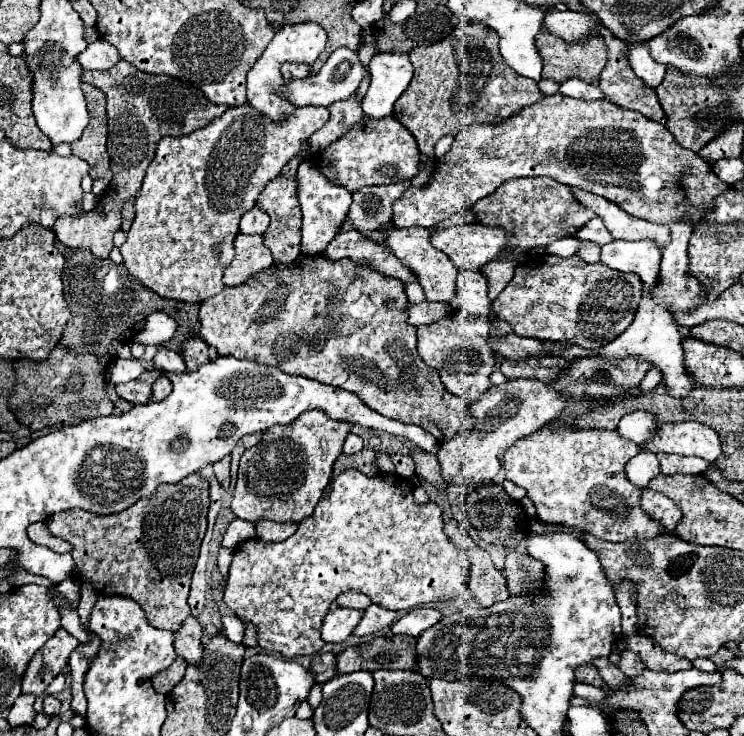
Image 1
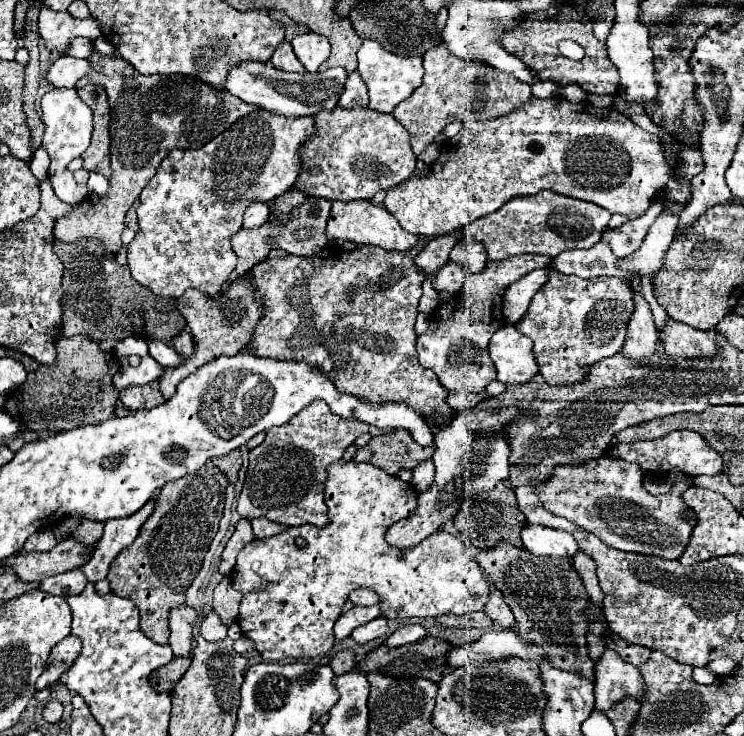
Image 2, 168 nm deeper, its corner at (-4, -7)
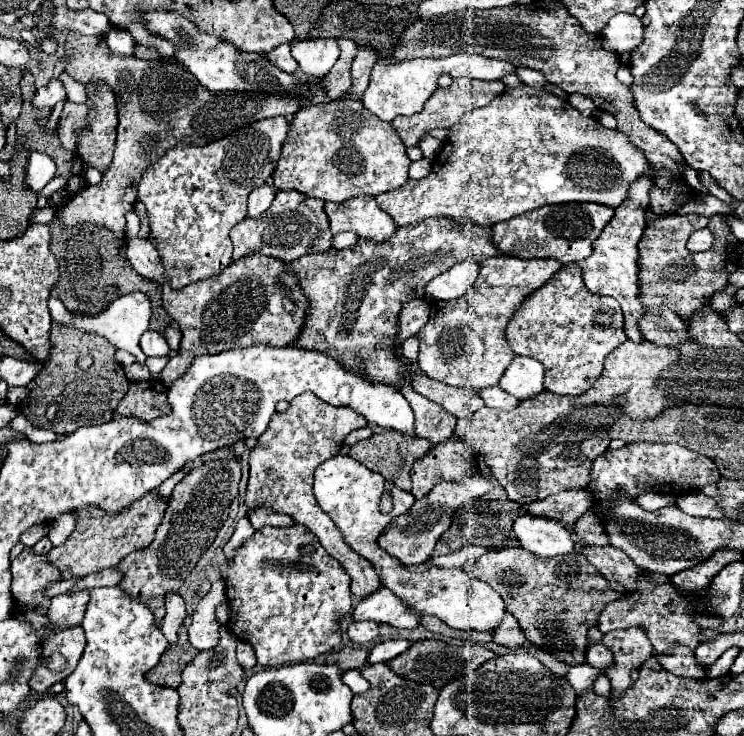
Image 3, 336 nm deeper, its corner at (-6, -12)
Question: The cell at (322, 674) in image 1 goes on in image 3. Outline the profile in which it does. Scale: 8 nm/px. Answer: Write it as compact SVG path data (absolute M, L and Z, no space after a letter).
M342 648L338 652L338 660L336 660L336 666L346 672L346 670L352 670L352 668L362 668L366 664L366 658L368 658L368 650L366 648Z

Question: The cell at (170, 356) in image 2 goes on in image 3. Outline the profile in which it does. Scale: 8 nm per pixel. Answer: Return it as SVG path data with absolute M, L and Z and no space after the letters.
M146 330L142 334L140 348L146 356L168 356L170 354L170 348L168 348L164 336L158 332L152 332L152 330Z

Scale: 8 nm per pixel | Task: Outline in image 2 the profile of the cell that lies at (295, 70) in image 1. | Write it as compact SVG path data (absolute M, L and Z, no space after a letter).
M284 41L284 43L280 43L280 45L276 47L276 51L274 51L274 55L272 55L270 61L272 61L272 65L274 65L276 69L294 71L294 73L306 73L304 65L298 61L298 57L294 55L292 45L290 45L288 41Z

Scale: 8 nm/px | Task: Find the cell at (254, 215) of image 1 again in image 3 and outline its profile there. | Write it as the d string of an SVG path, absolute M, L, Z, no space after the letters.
M262 184L254 188L248 196L248 216L258 218L260 214L264 214L272 204L274 196L276 196L276 188L272 184Z

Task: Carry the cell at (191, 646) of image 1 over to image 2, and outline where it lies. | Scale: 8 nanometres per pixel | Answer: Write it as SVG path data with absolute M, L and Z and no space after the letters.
M180 605L170 611L170 647L176 657L190 657L192 653L192 629L198 619L194 607Z

